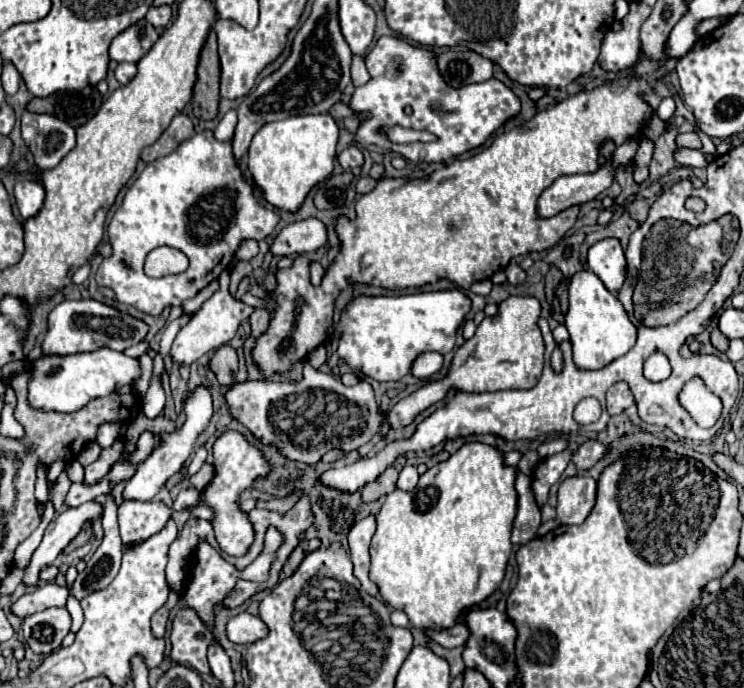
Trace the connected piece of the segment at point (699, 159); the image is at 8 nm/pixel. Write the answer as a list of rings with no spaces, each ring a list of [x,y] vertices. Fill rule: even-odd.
[[[677,149],[675,161],[681,165],[691,165],[691,167],[707,167],[704,155],[693,149]]]

